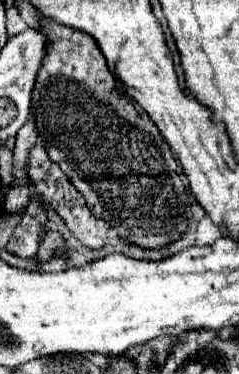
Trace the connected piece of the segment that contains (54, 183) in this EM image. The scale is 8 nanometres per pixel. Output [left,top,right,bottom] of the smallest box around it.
[29,146,111,248]

